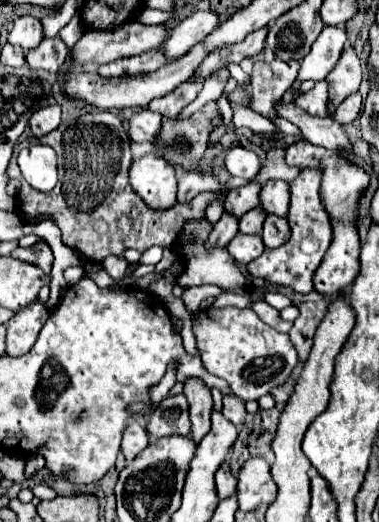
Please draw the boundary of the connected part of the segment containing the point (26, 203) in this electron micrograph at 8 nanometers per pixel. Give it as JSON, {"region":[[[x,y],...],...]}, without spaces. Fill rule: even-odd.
{"region":[[[91,111],[83,117],[63,121],[53,133],[43,137],[43,145],[57,151],[59,169],[63,177],[71,177],[71,183],[57,183],[49,193],[39,193],[25,183],[17,195],[17,209],[29,219],[51,215],[63,233],[63,243],[93,263],[101,263],[109,255],[121,255],[125,249],[145,251],[151,245],[173,245],[183,225],[205,219],[207,205],[221,197],[221,191],[201,193],[189,203],[177,203],[169,213],[149,209],[129,185],[129,137],[121,119],[109,111]],[[67,201],[79,201],[79,207],[69,207]]]}

